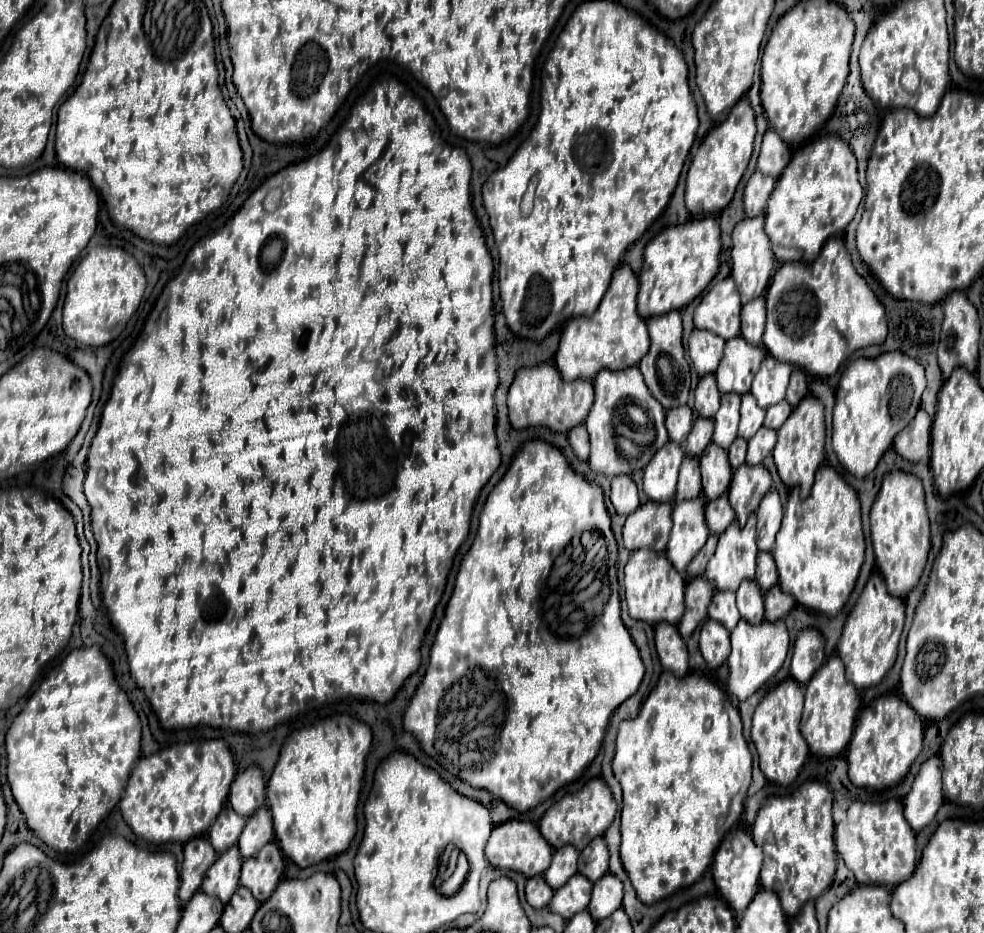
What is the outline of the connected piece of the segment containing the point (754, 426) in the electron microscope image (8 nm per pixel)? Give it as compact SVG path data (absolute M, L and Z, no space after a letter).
M744 394L742 396L742 406L740 406L740 430L738 436L742 436L744 440L750 440L764 422L764 410L756 404L752 394Z

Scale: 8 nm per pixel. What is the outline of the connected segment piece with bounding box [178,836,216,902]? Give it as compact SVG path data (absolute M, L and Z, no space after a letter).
M198 836L184 846L184 862L180 868L180 890L178 896L182 902L190 900L194 892L200 890L204 874L208 872L210 864L214 864L216 852L206 840L206 836Z

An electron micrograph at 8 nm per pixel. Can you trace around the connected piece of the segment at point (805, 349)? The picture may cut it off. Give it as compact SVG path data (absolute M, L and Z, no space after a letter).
M830 238L812 266L806 264L782 264L766 294L766 330L762 346L770 356L780 362L802 368L810 376L830 378L838 372L842 362L856 350L866 346L878 346L886 340L886 316L884 306L868 288L864 278L850 262L850 254L842 238Z

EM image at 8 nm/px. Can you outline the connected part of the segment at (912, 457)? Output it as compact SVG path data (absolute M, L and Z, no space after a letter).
M918 410L916 418L894 438L894 450L910 462L922 462L930 458L930 426L932 418Z

